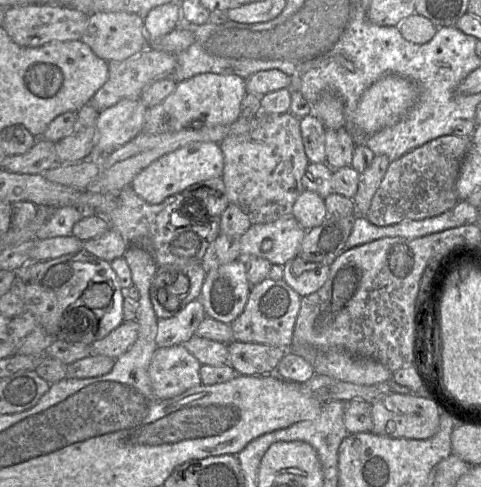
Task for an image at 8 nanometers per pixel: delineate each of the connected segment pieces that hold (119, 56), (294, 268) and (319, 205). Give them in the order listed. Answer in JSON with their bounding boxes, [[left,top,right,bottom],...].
[[80,12,148,62],[283,257,330,297],[292,190,327,230]]

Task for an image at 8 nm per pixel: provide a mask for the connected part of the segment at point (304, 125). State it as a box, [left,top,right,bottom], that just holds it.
[300,114,326,163]

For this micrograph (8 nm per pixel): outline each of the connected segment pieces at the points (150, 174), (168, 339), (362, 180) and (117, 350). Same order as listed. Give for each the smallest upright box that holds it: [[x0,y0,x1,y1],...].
[[130,142,224,204],[156,299,206,348],[353,155,391,217],[91,321,139,360]]

